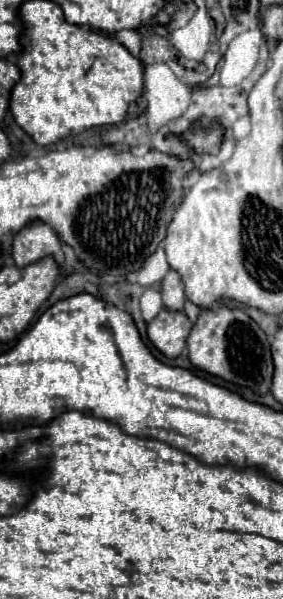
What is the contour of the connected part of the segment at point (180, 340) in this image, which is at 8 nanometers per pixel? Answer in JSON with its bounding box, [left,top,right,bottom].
[147,309,191,359]

